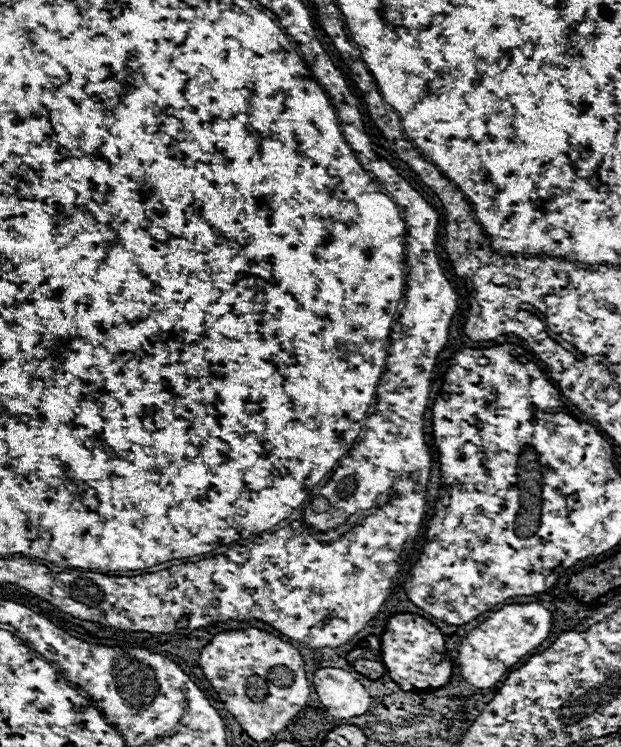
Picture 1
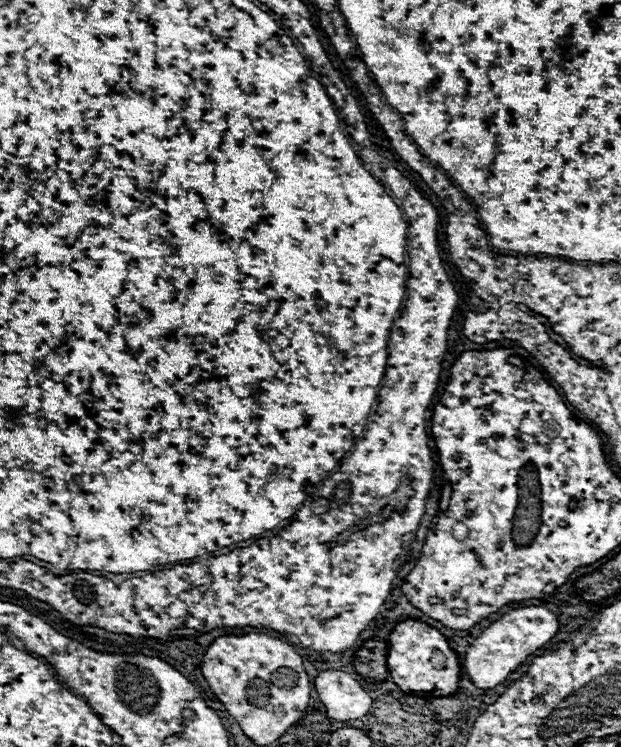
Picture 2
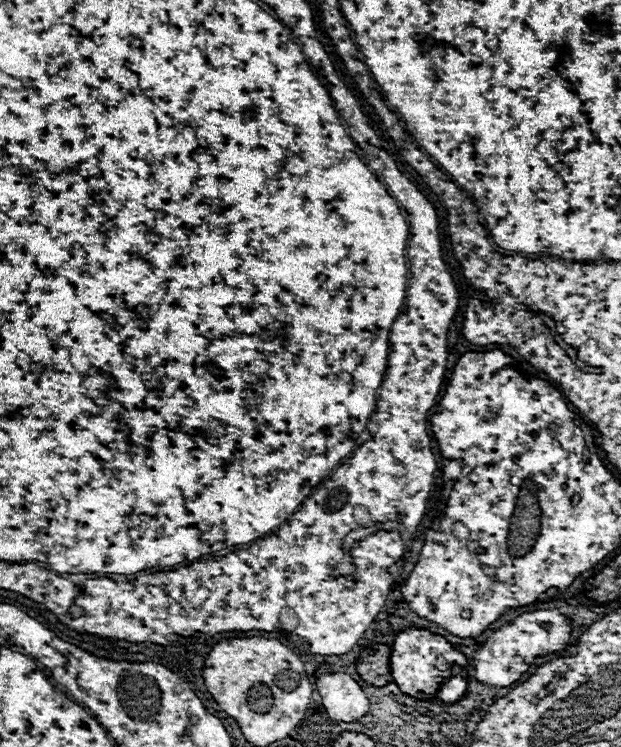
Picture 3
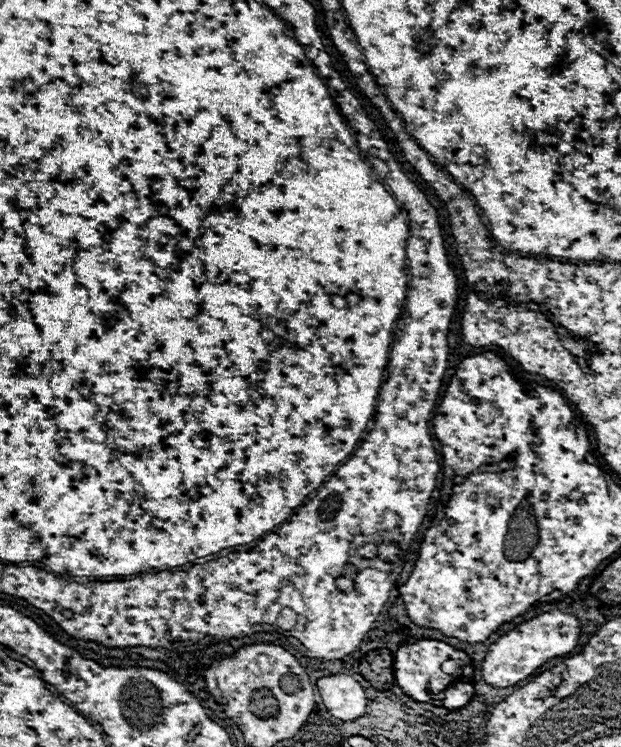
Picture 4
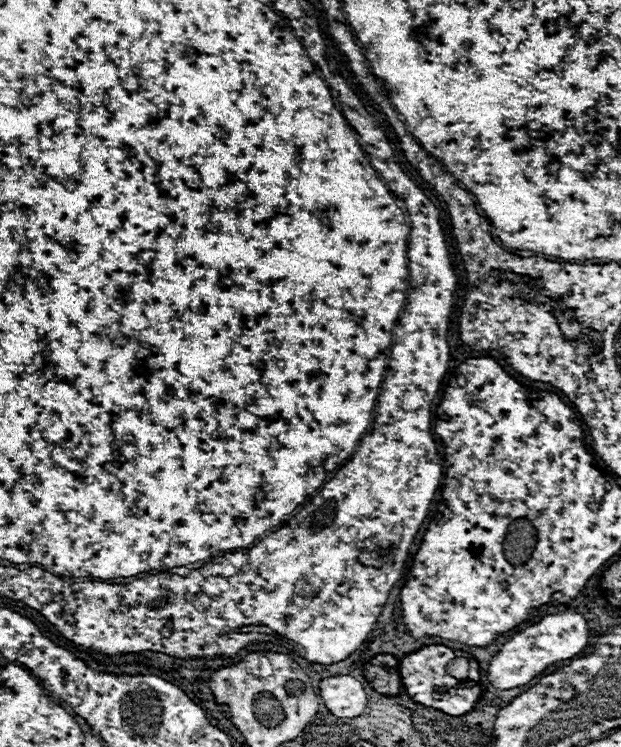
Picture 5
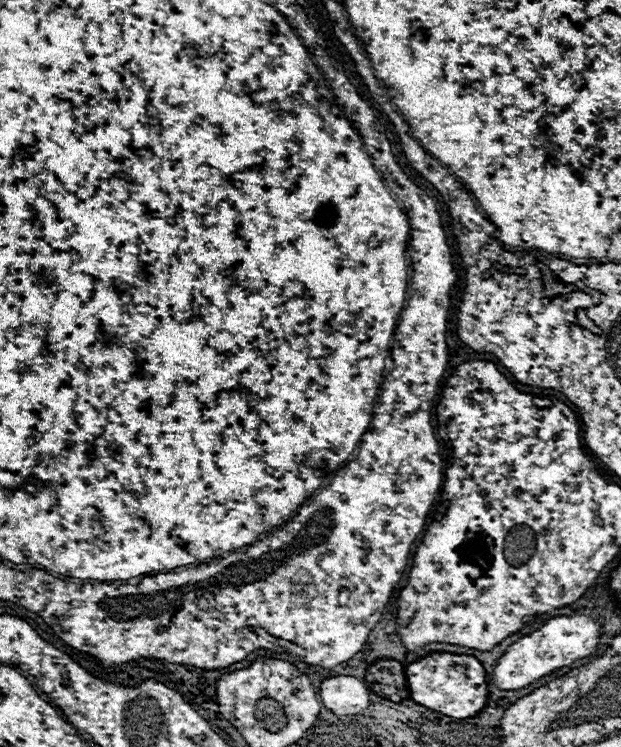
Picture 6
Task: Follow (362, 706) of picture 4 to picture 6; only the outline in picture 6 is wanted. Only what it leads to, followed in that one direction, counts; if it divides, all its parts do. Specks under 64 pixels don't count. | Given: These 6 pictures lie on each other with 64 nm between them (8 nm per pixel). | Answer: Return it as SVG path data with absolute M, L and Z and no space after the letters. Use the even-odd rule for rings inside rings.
M334 676L320 684L322 704L336 716L362 714L370 706L368 688L354 676Z

